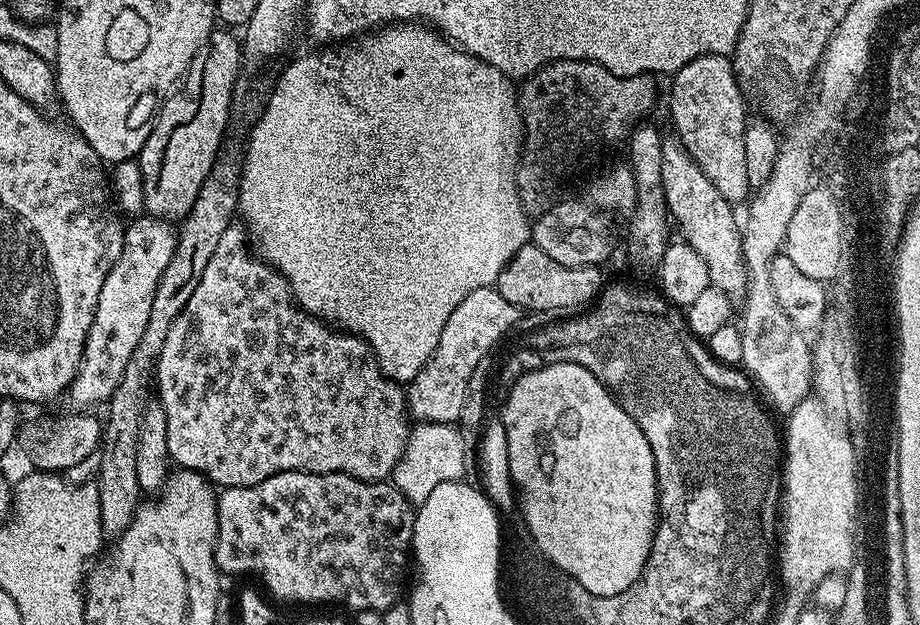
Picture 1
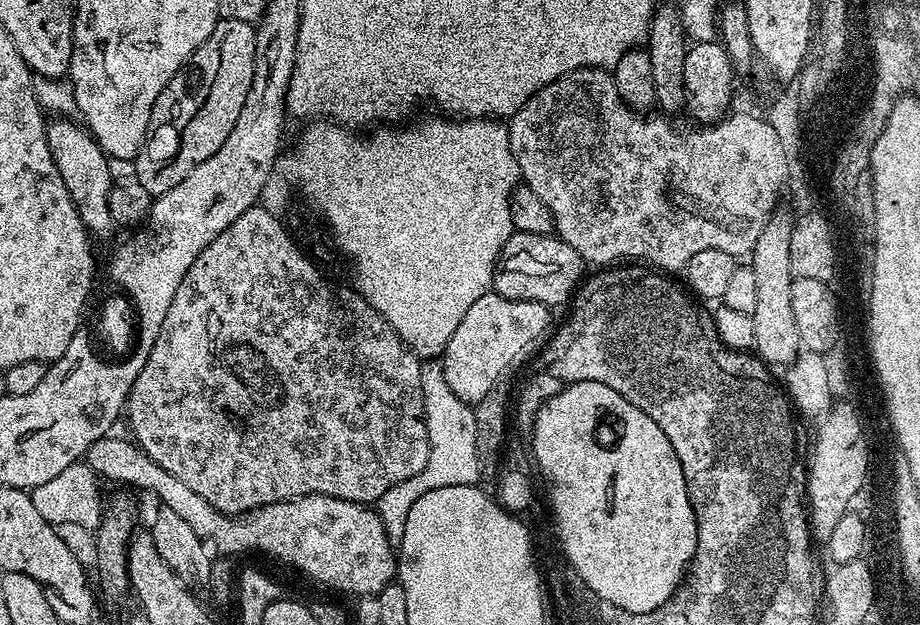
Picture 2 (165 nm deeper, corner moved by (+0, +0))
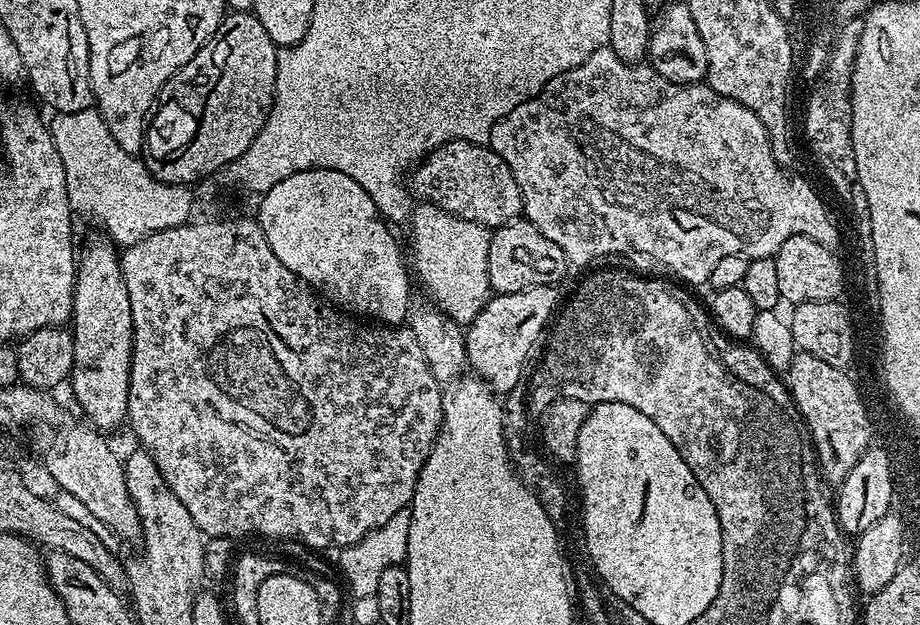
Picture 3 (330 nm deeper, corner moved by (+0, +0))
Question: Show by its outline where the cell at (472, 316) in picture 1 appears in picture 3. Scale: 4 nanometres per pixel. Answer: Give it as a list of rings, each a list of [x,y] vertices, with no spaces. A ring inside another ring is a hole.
[[[545,286],[528,288],[524,292],[501,292],[493,295],[484,305],[484,309],[467,325],[464,334],[467,367],[483,380],[493,393],[505,394],[517,385],[529,345],[549,327],[557,311],[556,291],[555,287]]]

